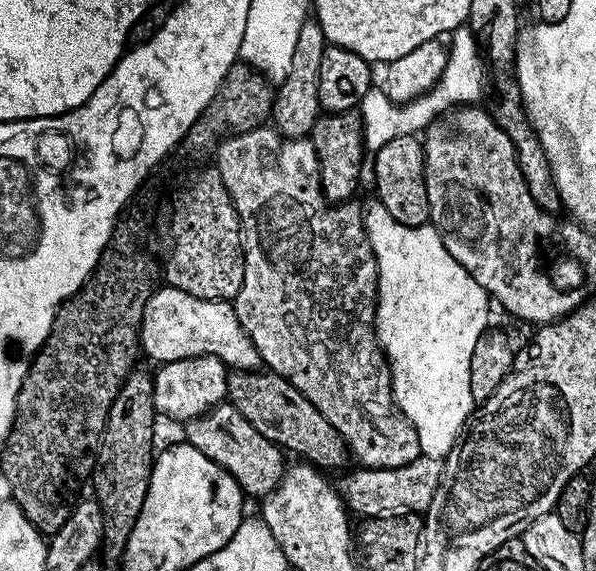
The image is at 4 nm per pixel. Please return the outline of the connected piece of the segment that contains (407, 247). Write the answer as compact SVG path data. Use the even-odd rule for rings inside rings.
M439 236L433 238L376 238L371 240L373 254L377 257L377 320L375 329L377 331L377 342L385 354L385 361L389 364L389 380L393 385L393 402L397 405L398 411L404 414L405 419L415 428L419 448L422 455L427 458L439 458L444 460L451 452L451 448L456 446L461 431L465 429L465 423L469 420L469 415L475 409L475 403L471 396L471 352L475 352L475 340L490 325L489 306L491 299L487 291L447 252L443 240Z

